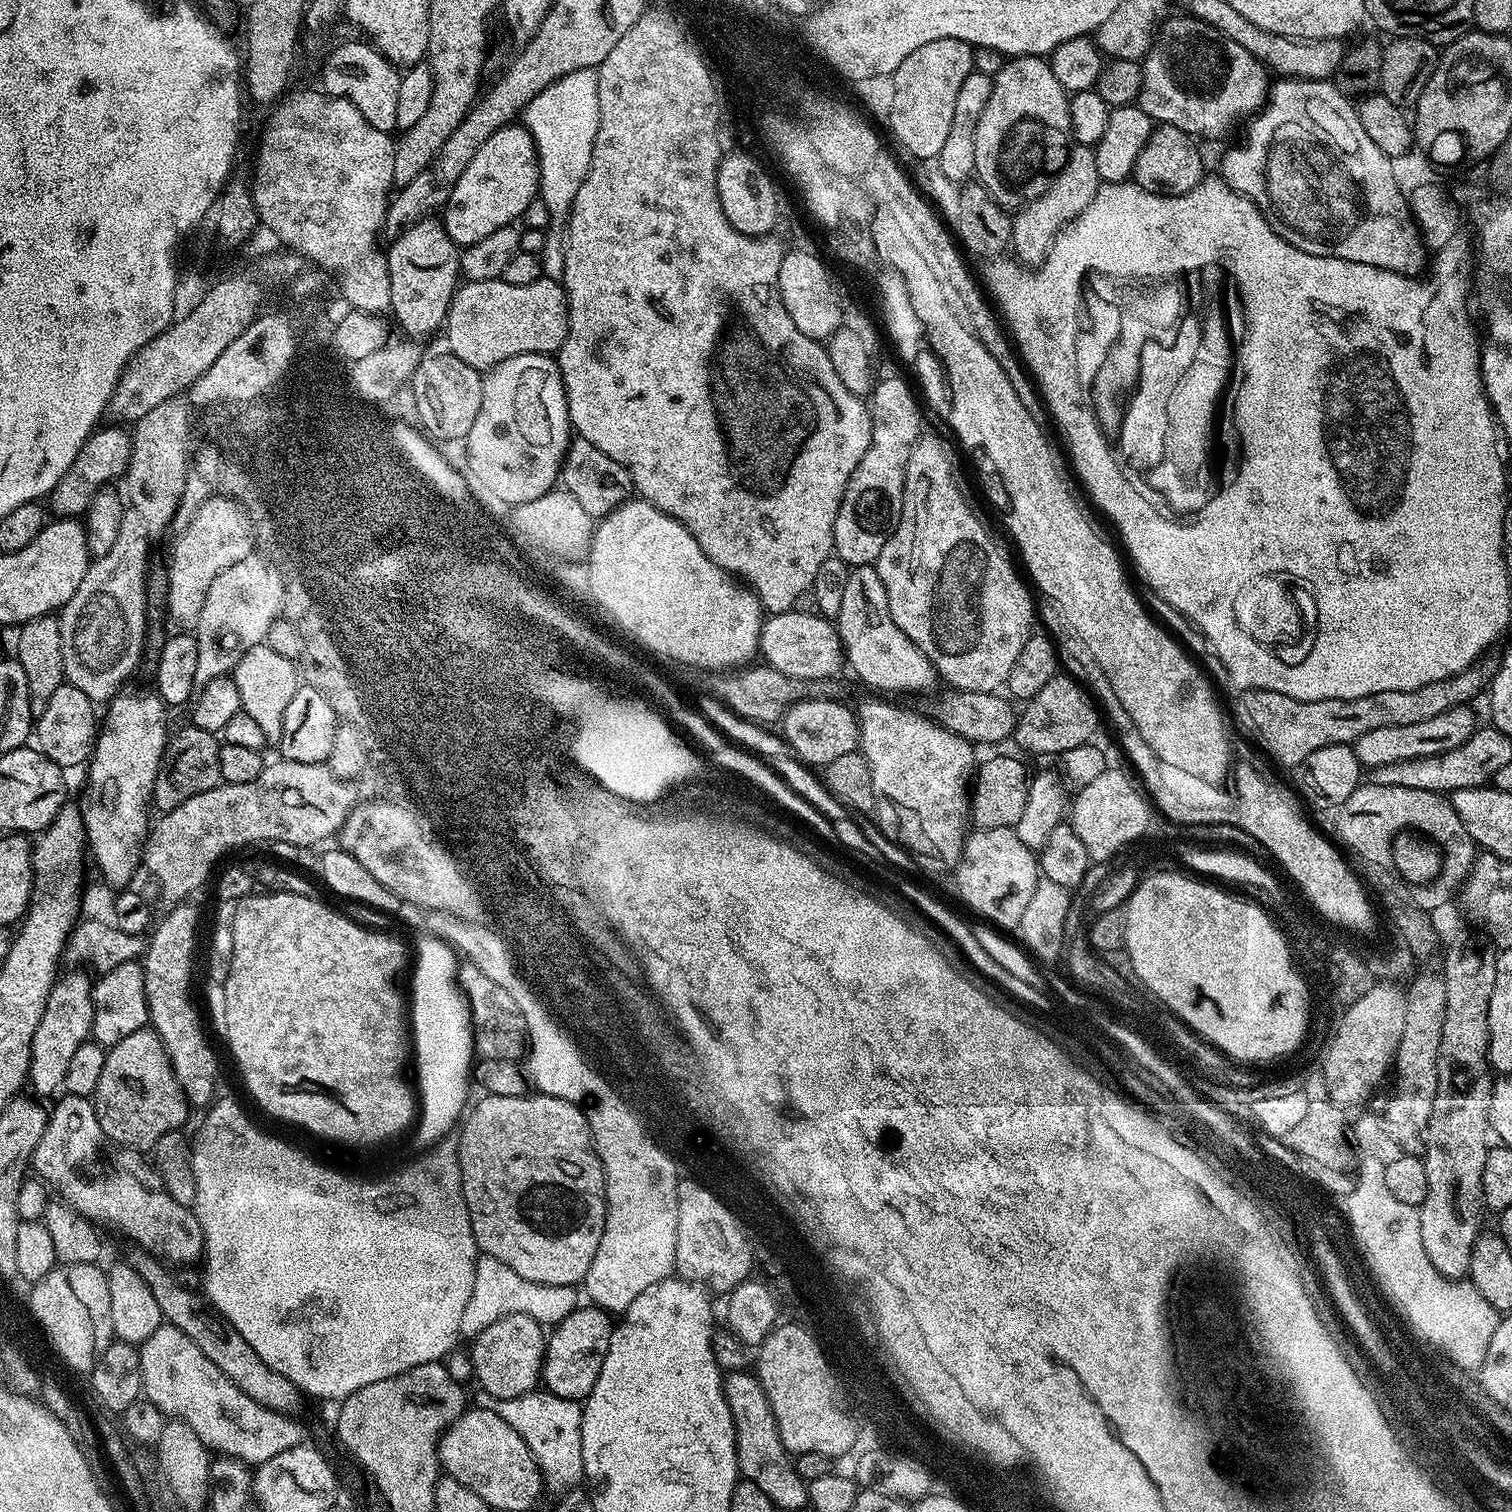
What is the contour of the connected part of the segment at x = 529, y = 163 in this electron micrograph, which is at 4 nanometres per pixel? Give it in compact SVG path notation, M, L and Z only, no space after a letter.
M513 122L507 124L505 128L499 128L474 154L470 166L462 170L462 178L458 178L458 186L450 194L447 204L442 209L442 223L446 234L457 246L467 246L474 242L479 242L481 238L486 238L493 230L498 230L498 226L519 221L523 217L524 211L531 205L533 199L540 191L540 160L536 156L536 143L528 129L523 123Z

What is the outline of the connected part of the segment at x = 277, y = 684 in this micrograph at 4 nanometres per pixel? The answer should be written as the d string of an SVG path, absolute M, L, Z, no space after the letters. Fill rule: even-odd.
M267 643L250 649L236 664L234 679L238 686L240 707L246 714L250 714L250 718L254 718L254 722L258 722L265 741L279 742L282 738L282 714L286 714L286 706L290 706L290 698L294 698L296 693L296 674L297 665L282 658L282 654L274 654Z

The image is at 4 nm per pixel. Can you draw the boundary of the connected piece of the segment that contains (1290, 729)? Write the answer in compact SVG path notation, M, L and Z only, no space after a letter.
M1487 660L1463 668L1456 676L1423 684L1421 688L1382 690L1349 700L1299 700L1274 690L1249 688L1239 693L1240 708L1252 723L1261 746L1278 763L1292 770L1304 761L1306 754L1314 754L1314 750L1322 750L1322 746L1355 745L1356 740L1370 730L1378 730L1382 726L1414 726L1414 722L1426 722L1426 718L1434 718L1434 714L1442 714L1454 706L1472 702L1483 688L1485 691L1489 687L1496 674L1497 661Z

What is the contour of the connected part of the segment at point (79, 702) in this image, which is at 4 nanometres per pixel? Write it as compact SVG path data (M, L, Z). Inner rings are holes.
M65 683L54 690L50 702L46 702L46 710L35 717L34 720L34 744L42 755L56 763L58 767L71 770L79 766L87 765L92 759L92 752L96 748L98 735L97 705L78 686Z

